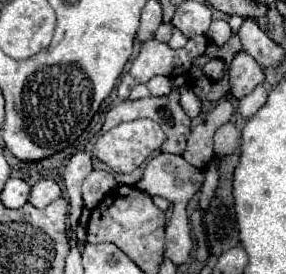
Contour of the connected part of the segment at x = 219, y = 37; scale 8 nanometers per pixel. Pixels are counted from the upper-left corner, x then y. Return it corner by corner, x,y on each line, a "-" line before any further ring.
212,21
210,29
208,29
208,33
206,33
206,37
208,37
210,41
214,41
216,45
224,45
224,43
230,39
230,35
232,35
230,27
228,27
228,25
220,25
220,21

